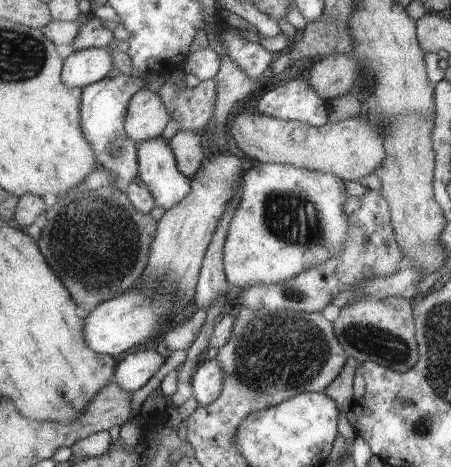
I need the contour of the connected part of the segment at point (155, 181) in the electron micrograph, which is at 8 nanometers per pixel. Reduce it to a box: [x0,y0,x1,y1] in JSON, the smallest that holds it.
[139,137,190,210]

